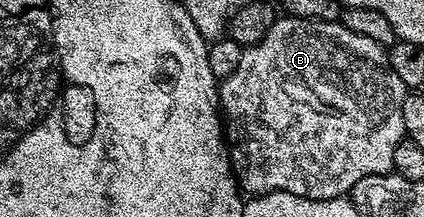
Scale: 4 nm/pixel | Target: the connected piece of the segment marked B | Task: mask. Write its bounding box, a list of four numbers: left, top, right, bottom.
[218,16,408,201]

